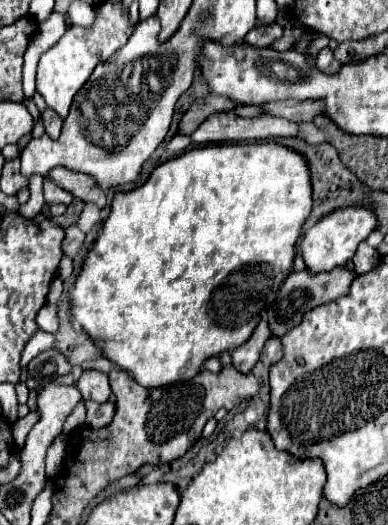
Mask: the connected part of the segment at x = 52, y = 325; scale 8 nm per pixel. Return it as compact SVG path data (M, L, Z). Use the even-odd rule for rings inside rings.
M45 304L41 308L41 312L37 314L37 326L43 332L55 332L59 328L59 320L57 320L57 306L55 304Z

